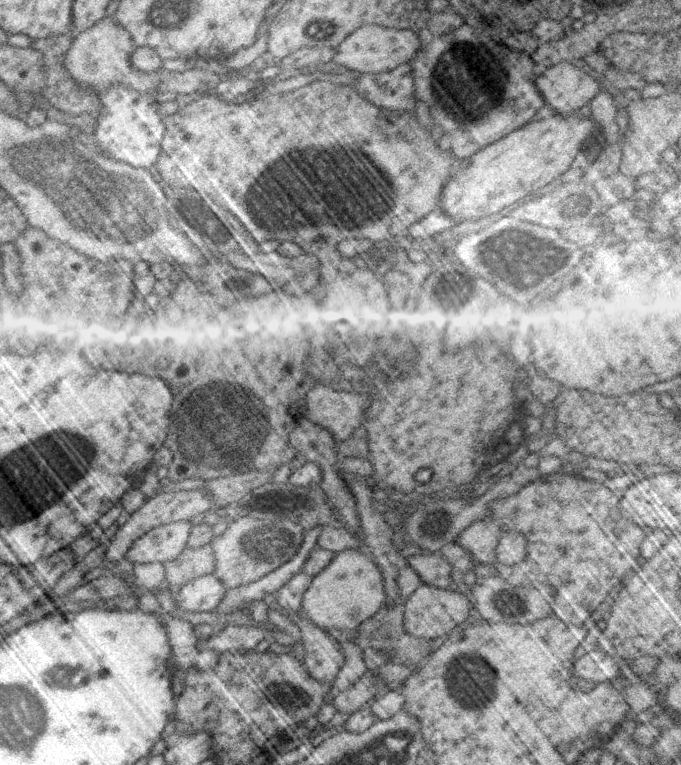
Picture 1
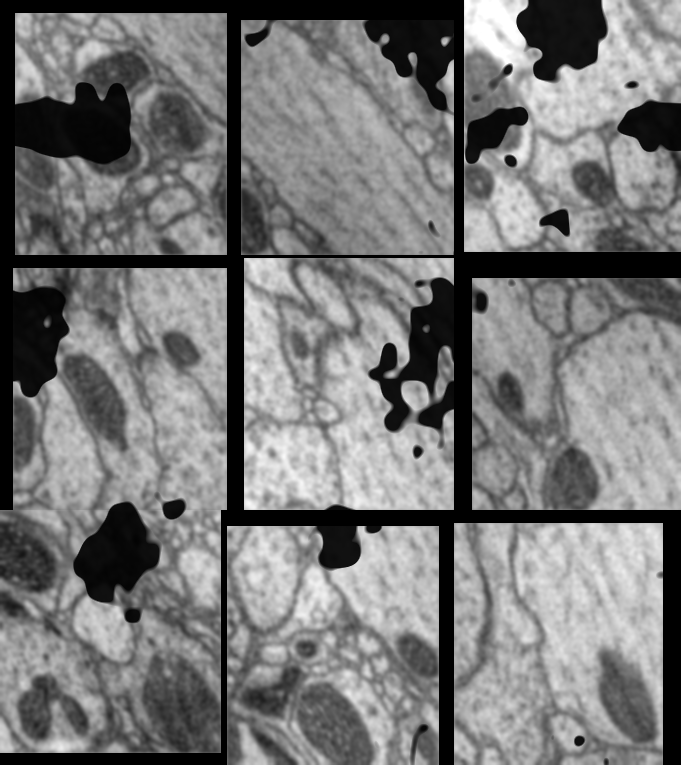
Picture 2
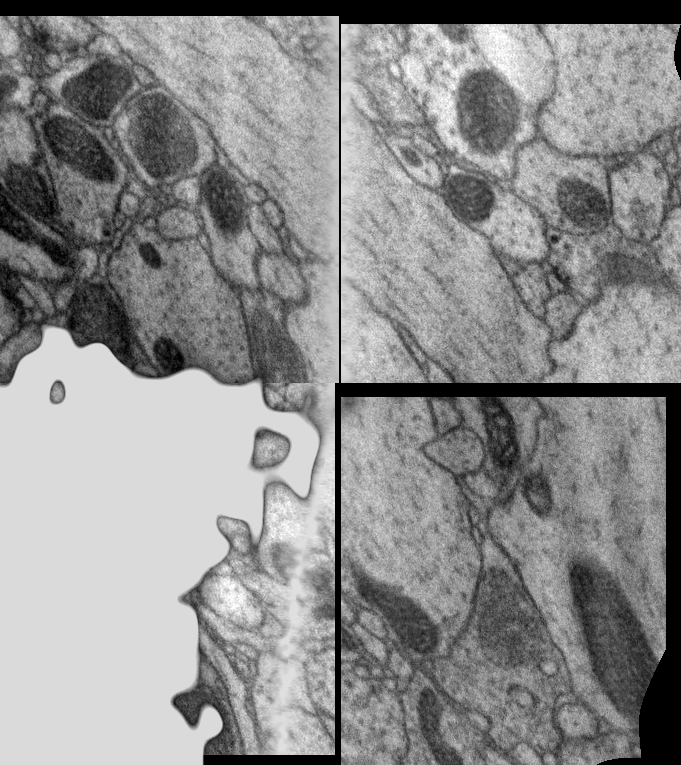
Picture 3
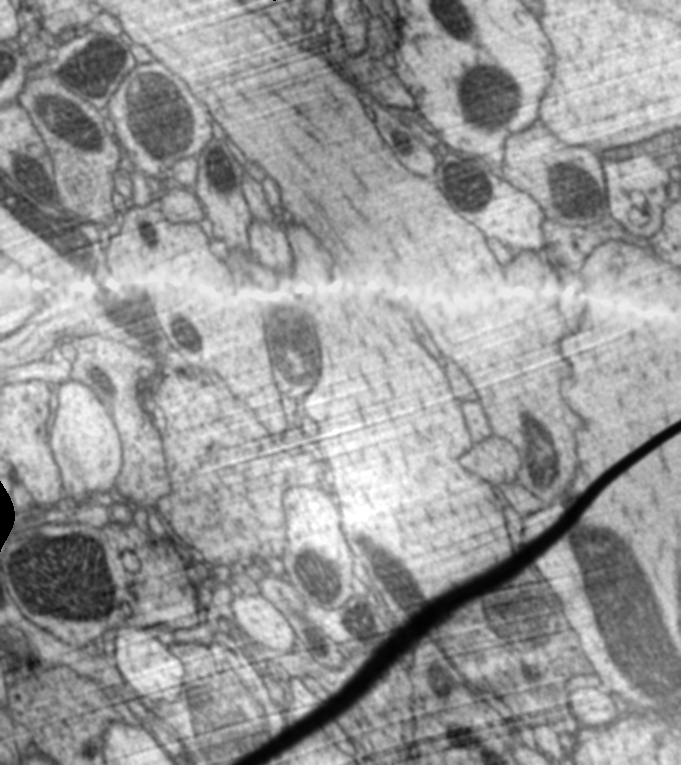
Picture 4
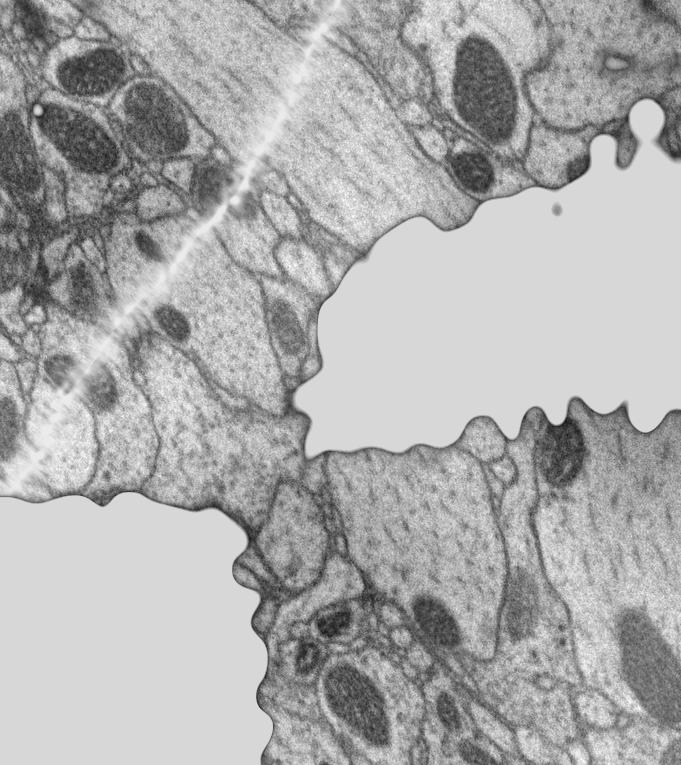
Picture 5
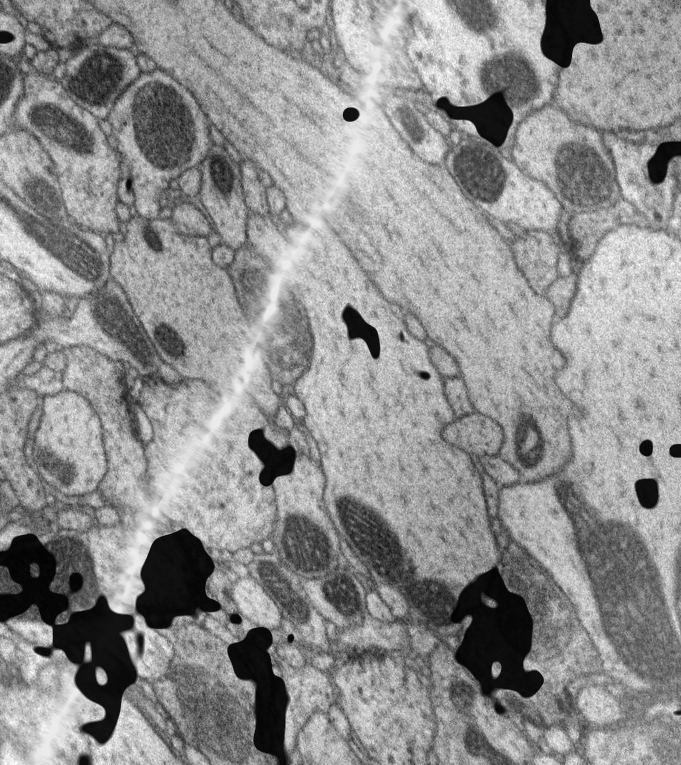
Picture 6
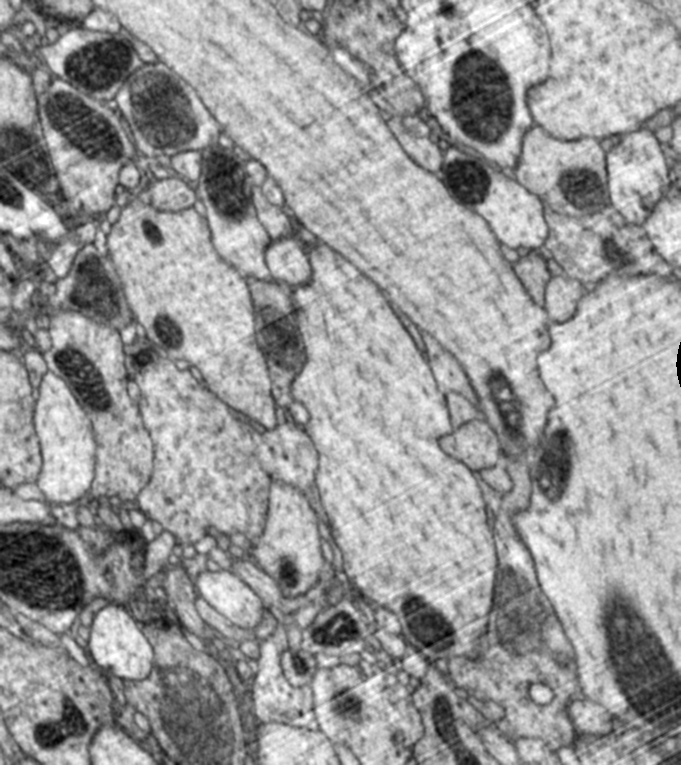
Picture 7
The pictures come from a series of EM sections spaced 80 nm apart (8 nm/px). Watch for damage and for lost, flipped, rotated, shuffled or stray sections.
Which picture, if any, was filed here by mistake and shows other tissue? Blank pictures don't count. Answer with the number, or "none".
1

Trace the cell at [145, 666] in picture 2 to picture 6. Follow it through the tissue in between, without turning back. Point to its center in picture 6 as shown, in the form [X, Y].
[214, 700]

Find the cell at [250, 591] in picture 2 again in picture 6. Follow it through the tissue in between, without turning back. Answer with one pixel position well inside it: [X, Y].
[306, 540]

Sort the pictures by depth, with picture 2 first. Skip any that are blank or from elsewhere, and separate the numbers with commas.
2, 5, 7, 3, 4, 6

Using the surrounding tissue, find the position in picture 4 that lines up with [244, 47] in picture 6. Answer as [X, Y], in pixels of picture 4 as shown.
[243, 39]

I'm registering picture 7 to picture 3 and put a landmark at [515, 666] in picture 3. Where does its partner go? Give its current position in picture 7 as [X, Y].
[530, 660]

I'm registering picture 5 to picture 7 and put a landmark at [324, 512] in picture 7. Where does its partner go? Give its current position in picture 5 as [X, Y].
[331, 502]

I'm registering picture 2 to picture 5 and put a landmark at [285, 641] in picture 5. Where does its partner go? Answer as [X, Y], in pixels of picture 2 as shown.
[263, 666]

